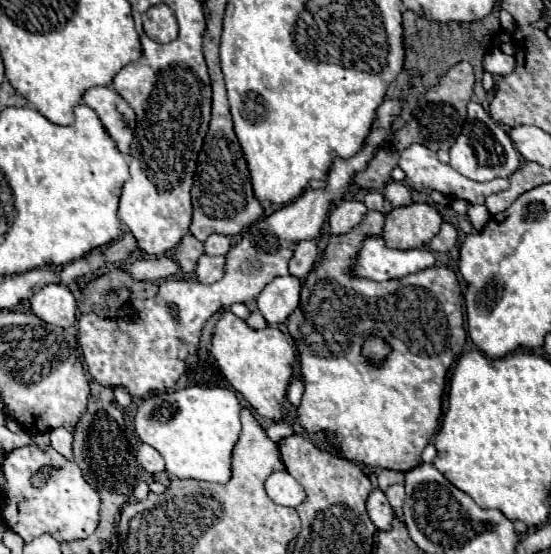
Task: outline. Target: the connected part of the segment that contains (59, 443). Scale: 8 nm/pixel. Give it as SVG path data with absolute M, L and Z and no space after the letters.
M59 427L59 429L53 429L51 431L51 445L63 453L67 459L73 457L71 453L71 443L73 443L73 433L67 429L67 427Z

